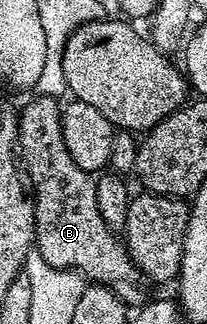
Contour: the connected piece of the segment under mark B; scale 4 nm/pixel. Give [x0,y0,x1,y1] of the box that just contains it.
[17,98,148,308]

